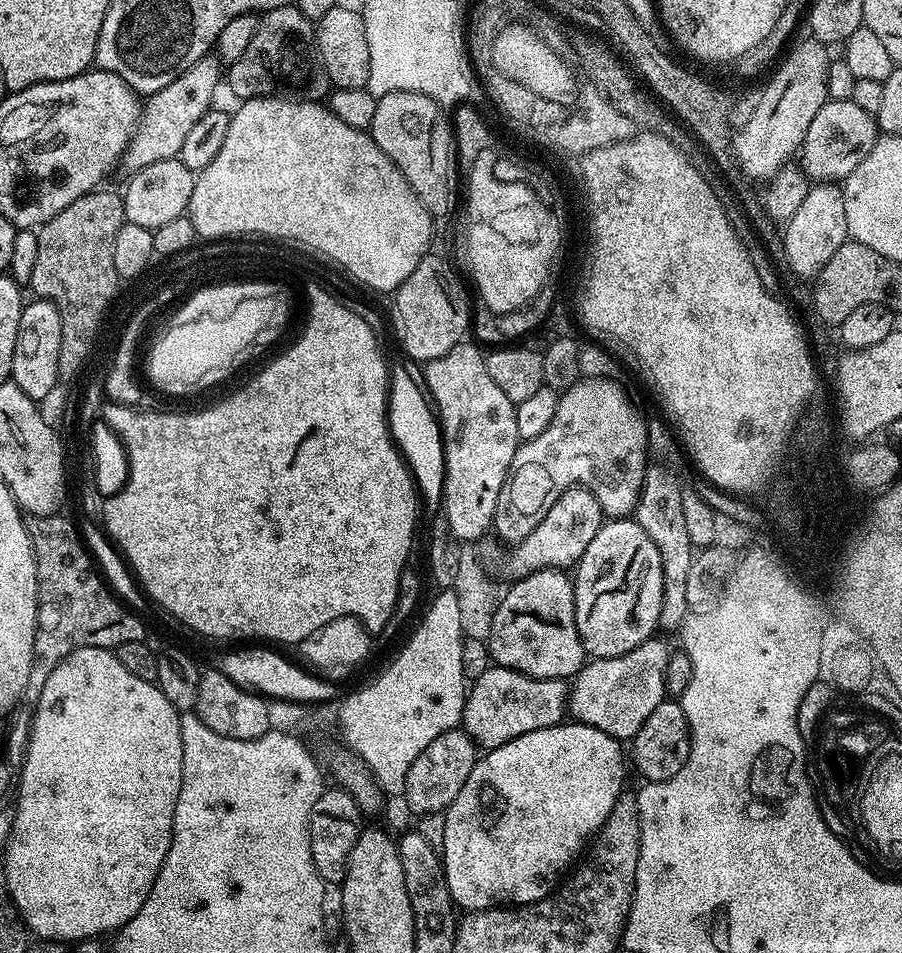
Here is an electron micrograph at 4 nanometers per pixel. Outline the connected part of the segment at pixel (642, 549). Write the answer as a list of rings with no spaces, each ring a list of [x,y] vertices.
[[[612,518],[601,523],[598,534],[594,534],[594,542],[586,546],[579,564],[575,565],[574,602],[578,634],[589,657],[614,658],[653,639],[655,632],[652,631],[657,631],[662,608],[662,558],[658,558],[658,546],[650,542],[650,534],[646,534],[635,519]]]

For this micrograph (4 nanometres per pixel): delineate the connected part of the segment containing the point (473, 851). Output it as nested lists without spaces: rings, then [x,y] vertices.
[[[561,722],[549,728],[534,730],[530,734],[522,734],[522,738],[514,738],[514,742],[506,742],[506,746],[487,749],[477,759],[474,770],[470,770],[470,778],[466,778],[466,786],[462,786],[462,790],[458,790],[458,798],[454,798],[454,802],[442,816],[444,819],[444,848],[442,844],[444,873],[452,895],[452,902],[457,909],[477,912],[483,908],[533,904],[551,896],[561,883],[562,877],[569,871],[573,861],[585,851],[586,845],[600,831],[606,818],[610,818],[610,810],[614,810],[617,800],[625,791],[624,760],[626,764],[626,756],[625,753],[624,756],[620,753],[620,748],[622,748],[621,741],[615,740],[610,734],[606,734],[594,726]]]

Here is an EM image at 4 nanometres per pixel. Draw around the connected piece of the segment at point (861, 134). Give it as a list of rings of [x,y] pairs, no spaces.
[[[827,100],[814,114],[814,122],[810,122],[810,130],[806,130],[802,149],[802,167],[812,182],[840,182],[849,176],[870,154],[874,142],[878,138],[878,125],[873,113],[862,110],[852,100]]]

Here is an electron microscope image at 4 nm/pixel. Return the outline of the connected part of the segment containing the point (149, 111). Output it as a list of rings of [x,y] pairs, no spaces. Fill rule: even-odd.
[[[205,58],[190,66],[190,70],[170,82],[170,86],[151,93],[145,99],[148,101],[143,101],[142,115],[137,120],[136,129],[122,155],[122,164],[128,167],[127,171],[137,172],[150,166],[150,162],[177,159],[182,150],[182,142],[186,142],[186,134],[190,134],[194,122],[198,122],[198,118],[202,118],[202,114],[206,114],[213,107],[212,95],[219,84],[221,87],[221,67],[215,59]]]

